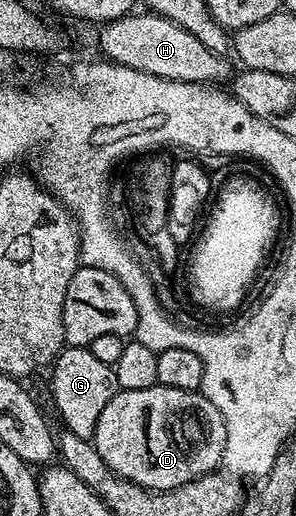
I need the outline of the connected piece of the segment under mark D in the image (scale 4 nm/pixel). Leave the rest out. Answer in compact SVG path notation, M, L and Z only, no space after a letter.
M159 385L150 389L117 390L110 405L102 409L102 417L98 417L98 425L90 442L95 445L98 457L102 457L102 461L118 477L147 491L173 491L204 475L213 474L223 464L226 421L222 421L222 413L218 413L218 409L214 409L214 405L210 405L200 391L170 389Z

